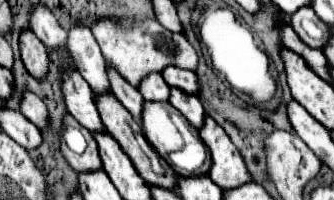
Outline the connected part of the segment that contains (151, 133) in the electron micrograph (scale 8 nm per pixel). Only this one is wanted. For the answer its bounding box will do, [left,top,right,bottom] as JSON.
[141,101,203,177]

